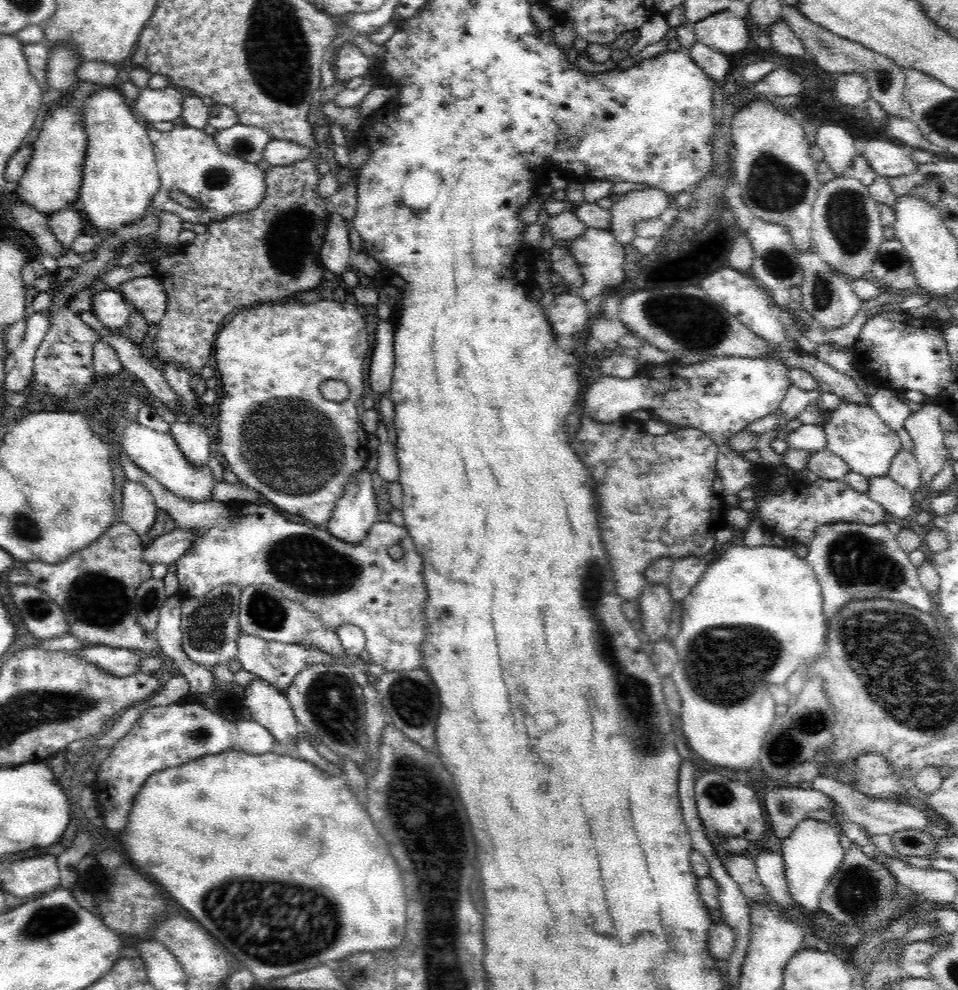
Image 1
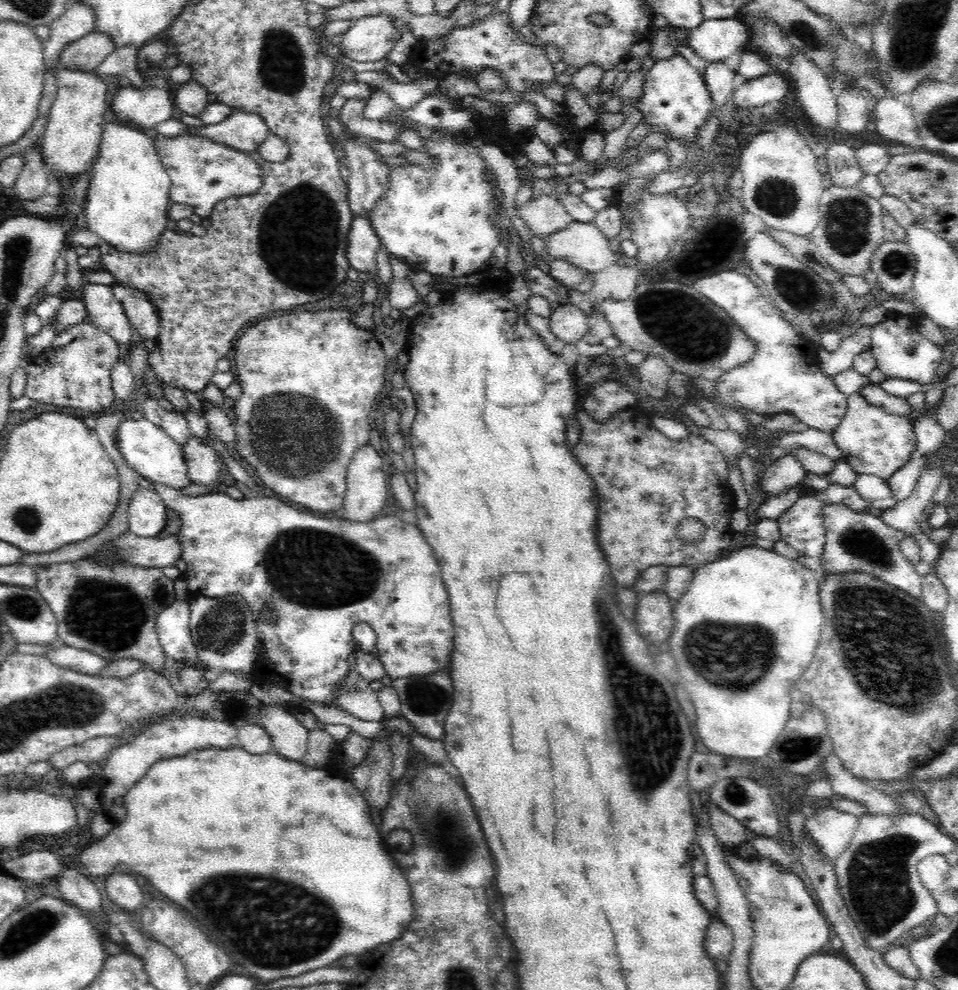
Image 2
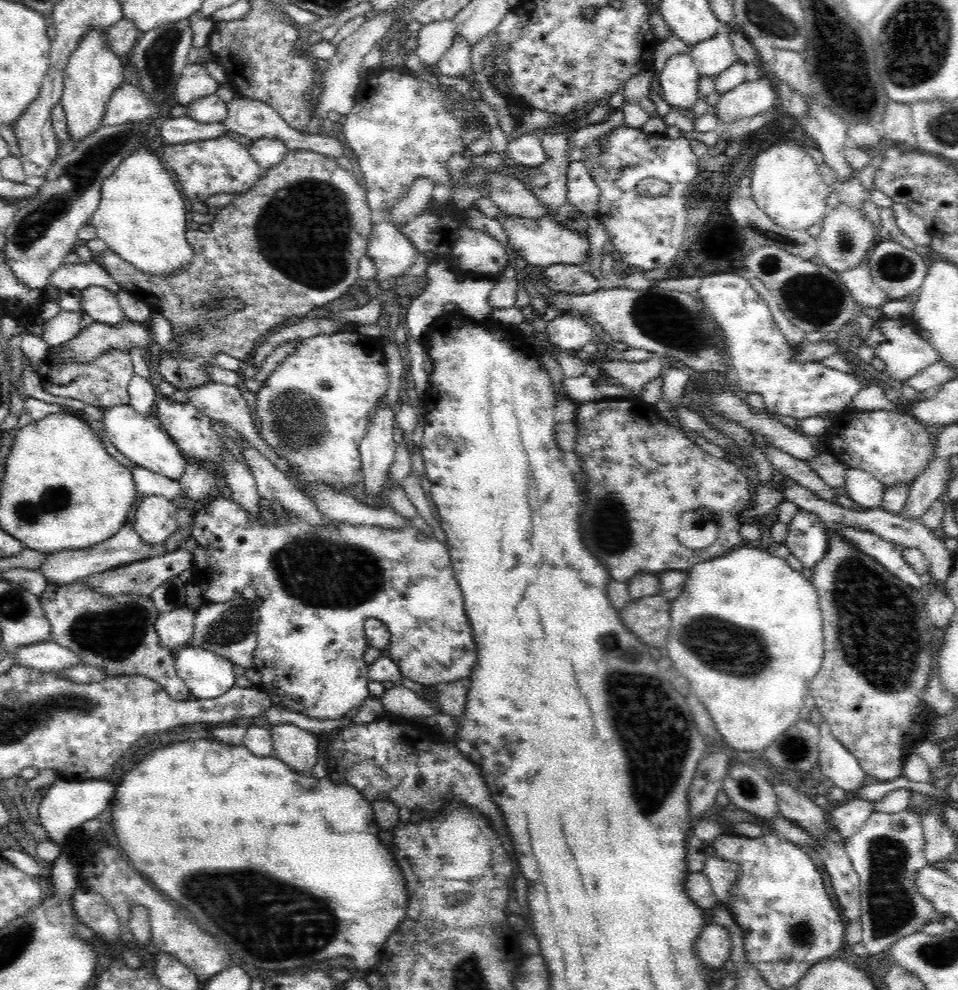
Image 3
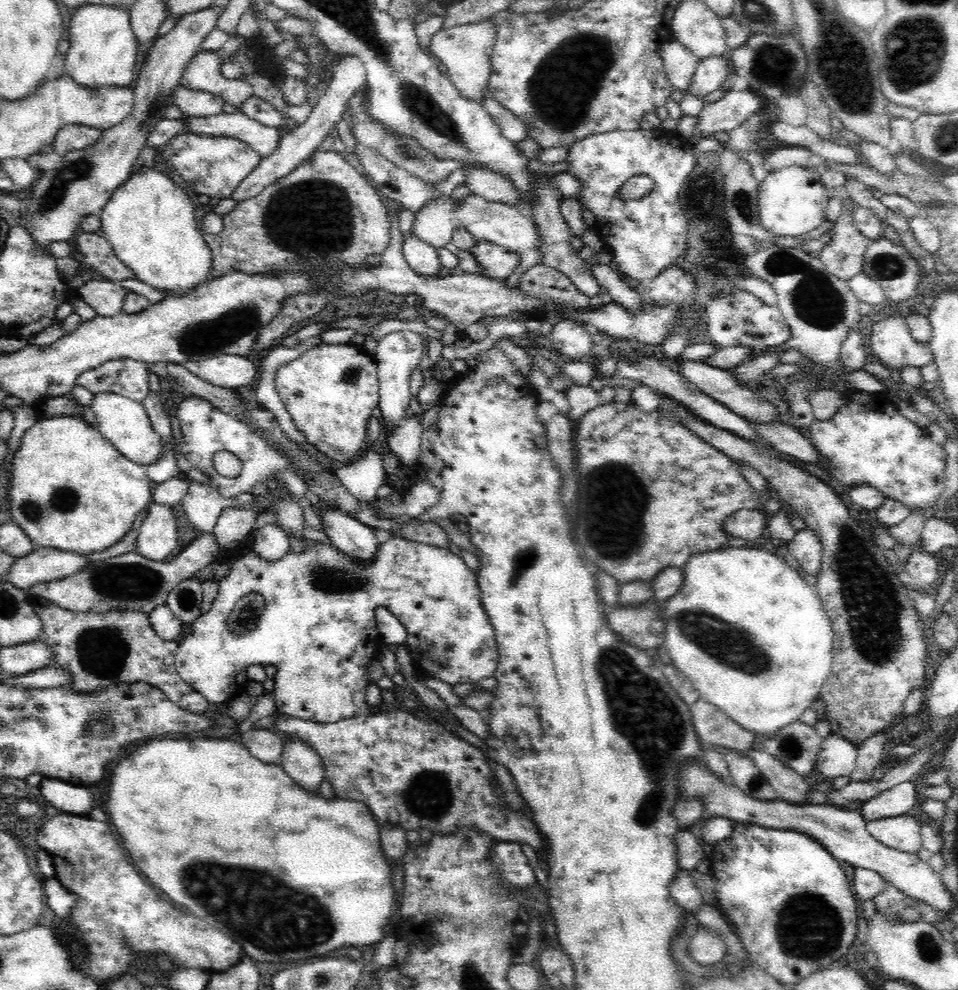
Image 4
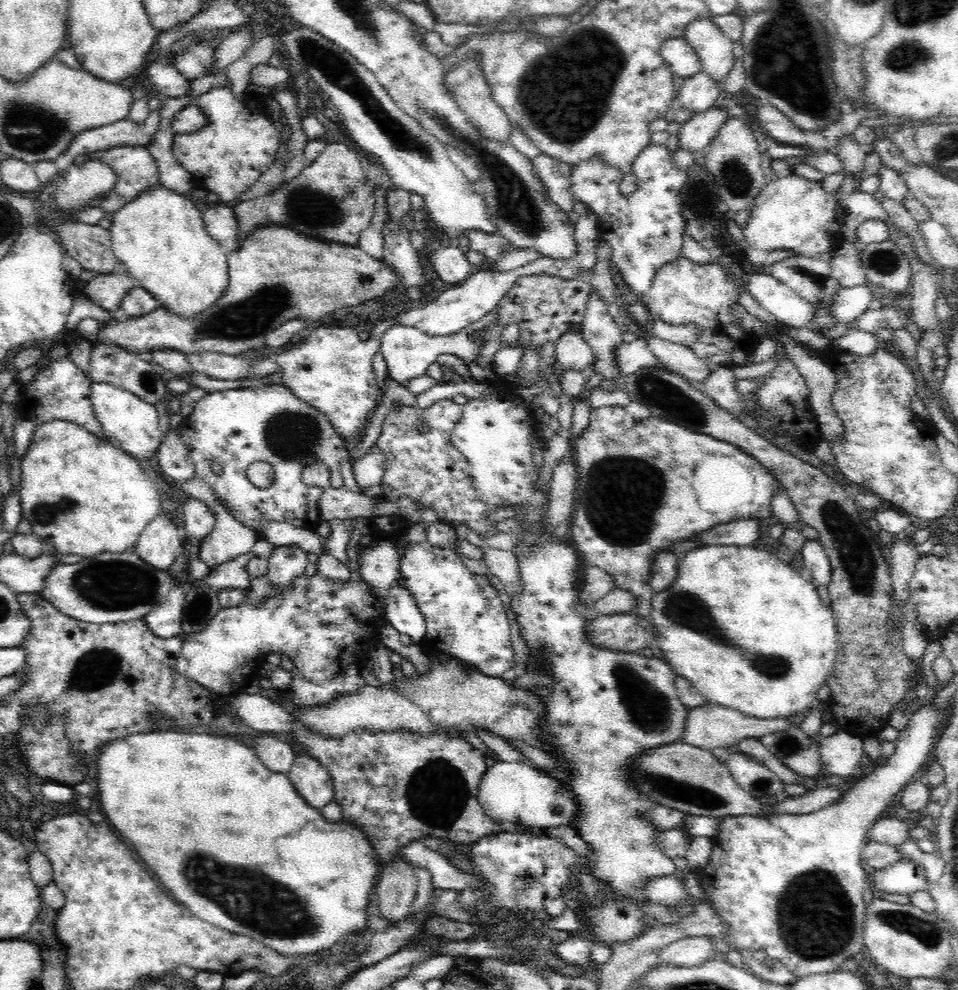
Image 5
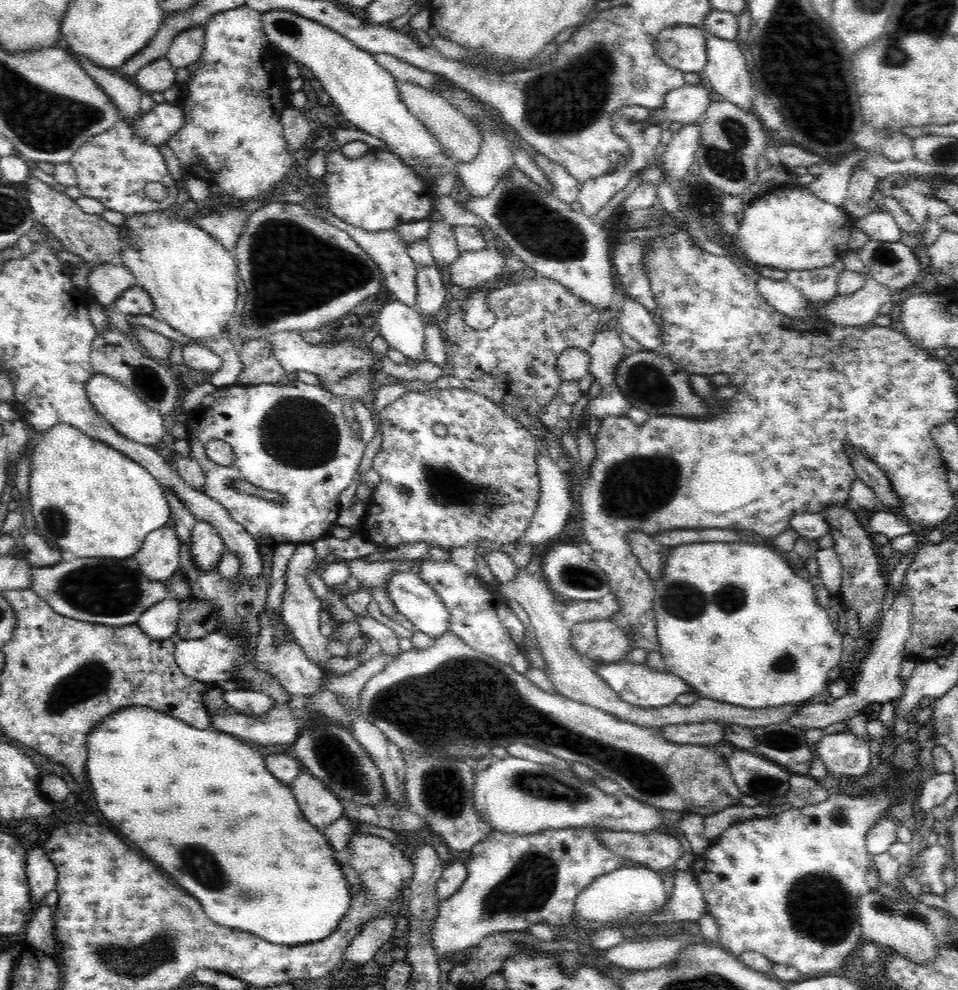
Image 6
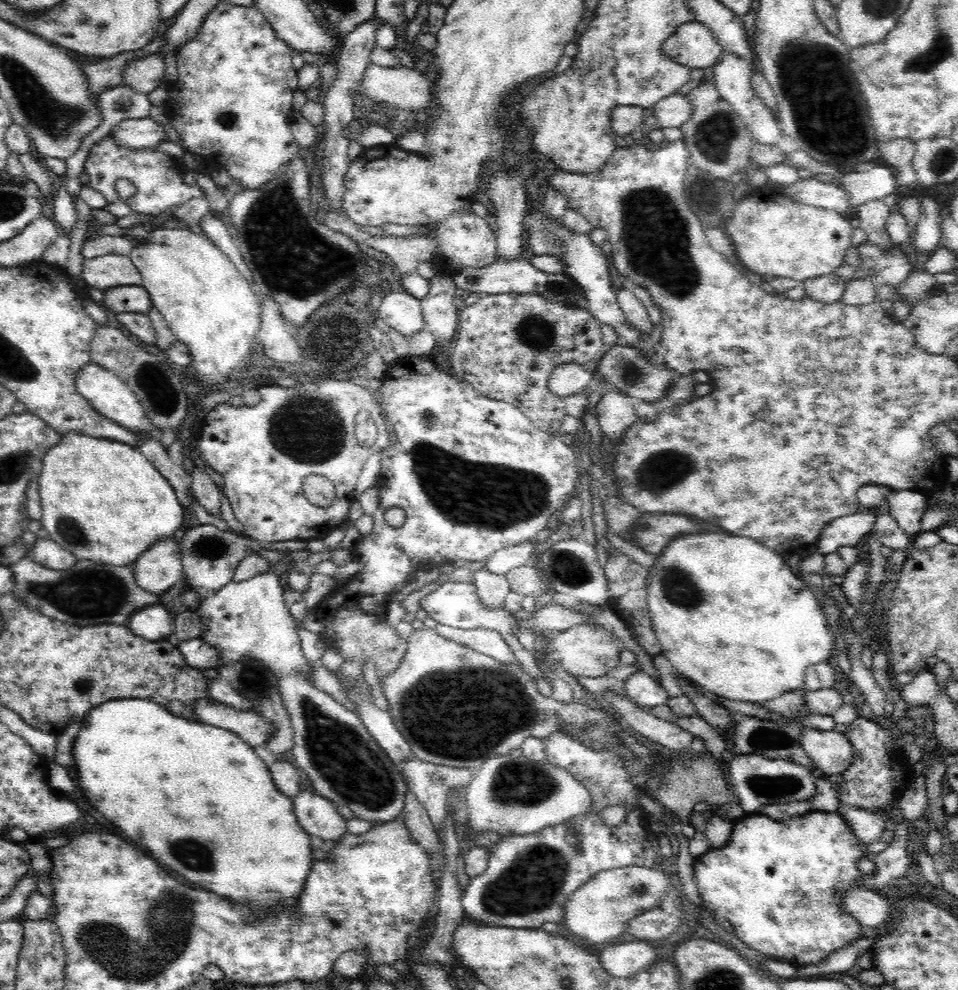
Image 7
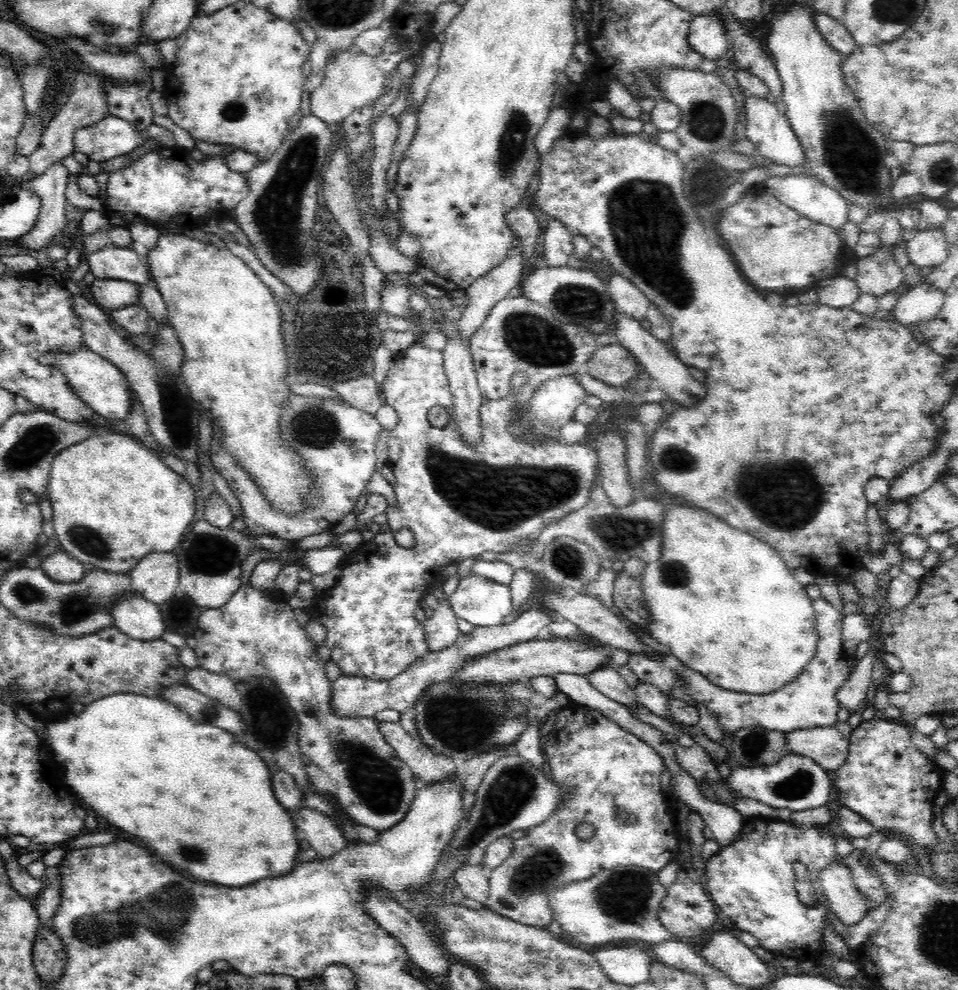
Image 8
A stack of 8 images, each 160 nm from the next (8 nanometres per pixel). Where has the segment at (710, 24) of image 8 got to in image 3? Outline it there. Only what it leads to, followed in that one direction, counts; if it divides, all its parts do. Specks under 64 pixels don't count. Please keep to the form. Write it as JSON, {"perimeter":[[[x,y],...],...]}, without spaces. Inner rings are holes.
{"perimeter":[[[689,52],[671,56],[664,70],[659,73],[659,80],[664,92],[664,101],[670,107],[693,110],[695,103],[700,99],[700,75]]]}

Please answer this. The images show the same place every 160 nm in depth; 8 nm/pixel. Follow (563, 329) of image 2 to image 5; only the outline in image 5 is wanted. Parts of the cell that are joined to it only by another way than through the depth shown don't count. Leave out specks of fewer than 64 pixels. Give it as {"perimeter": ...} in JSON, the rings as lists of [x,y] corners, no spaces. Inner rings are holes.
{"perimeter":[[[568,332],[555,343],[557,361],[566,370],[582,372],[593,363],[591,346],[582,338],[581,333]]]}

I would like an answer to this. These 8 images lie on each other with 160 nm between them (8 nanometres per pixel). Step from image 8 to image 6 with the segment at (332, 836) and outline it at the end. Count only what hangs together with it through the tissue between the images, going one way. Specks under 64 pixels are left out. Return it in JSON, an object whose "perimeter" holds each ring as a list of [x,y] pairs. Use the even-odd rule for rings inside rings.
{"perimeter":[[[303,769],[290,787],[306,820],[320,831],[345,816],[343,802],[312,772]]]}

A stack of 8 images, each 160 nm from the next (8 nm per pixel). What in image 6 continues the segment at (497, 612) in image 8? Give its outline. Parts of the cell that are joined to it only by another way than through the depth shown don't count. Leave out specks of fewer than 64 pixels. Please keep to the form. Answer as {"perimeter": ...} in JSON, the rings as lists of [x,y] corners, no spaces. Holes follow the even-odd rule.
{"perimeter":[[[412,570],[393,573],[386,593],[400,613],[400,617],[410,620],[416,631],[430,635],[434,639],[441,638],[446,632],[449,632],[448,626],[452,624],[451,613],[445,603],[441,601],[439,594],[434,592],[420,575],[413,574]]]}

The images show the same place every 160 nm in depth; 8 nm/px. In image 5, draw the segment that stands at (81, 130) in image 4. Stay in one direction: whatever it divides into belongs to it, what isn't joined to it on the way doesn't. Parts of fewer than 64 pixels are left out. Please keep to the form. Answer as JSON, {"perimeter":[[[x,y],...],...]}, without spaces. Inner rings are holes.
{"perimeter":[[[156,111],[150,112],[144,125],[125,119],[112,125],[82,132],[74,138],[67,152],[53,161],[54,165],[57,167],[59,176],[64,176],[78,156],[94,154],[100,149],[122,145],[150,146],[160,124],[161,113]]]}

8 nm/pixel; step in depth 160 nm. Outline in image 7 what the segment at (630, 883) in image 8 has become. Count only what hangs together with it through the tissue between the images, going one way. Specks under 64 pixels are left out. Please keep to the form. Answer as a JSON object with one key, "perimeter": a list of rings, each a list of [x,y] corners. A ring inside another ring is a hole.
{"perimeter":[[[631,866],[603,870],[593,875],[566,899],[562,922],[572,934],[586,938],[594,944],[614,938],[623,940],[630,921],[658,906],[670,886],[670,881],[668,872],[660,872],[653,867]]]}

